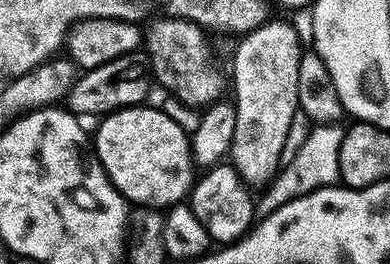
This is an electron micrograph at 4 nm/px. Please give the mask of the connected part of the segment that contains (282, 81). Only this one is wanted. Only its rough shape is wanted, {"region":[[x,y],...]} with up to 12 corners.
{"region":[[273,18],[232,59],[230,162],[264,185],[300,110],[300,35]]}

